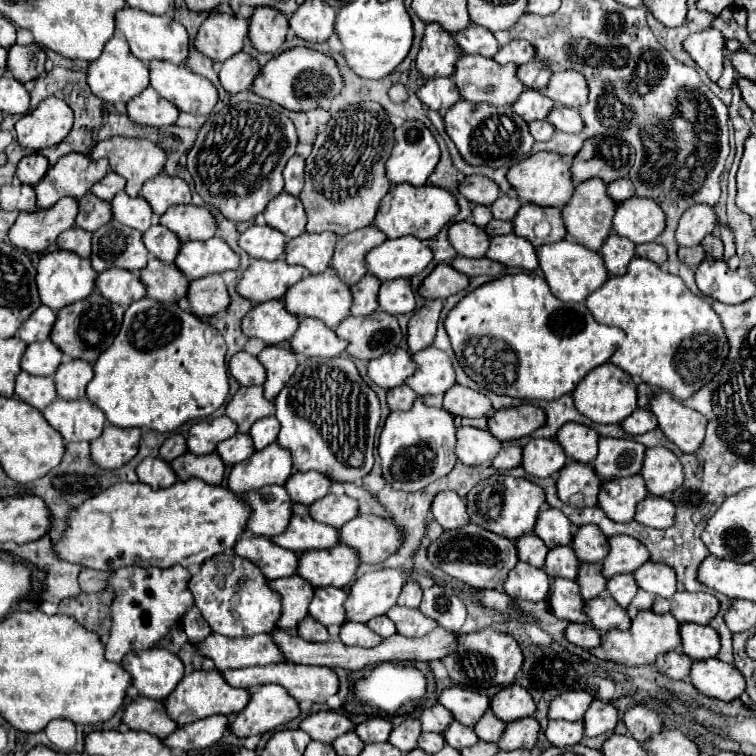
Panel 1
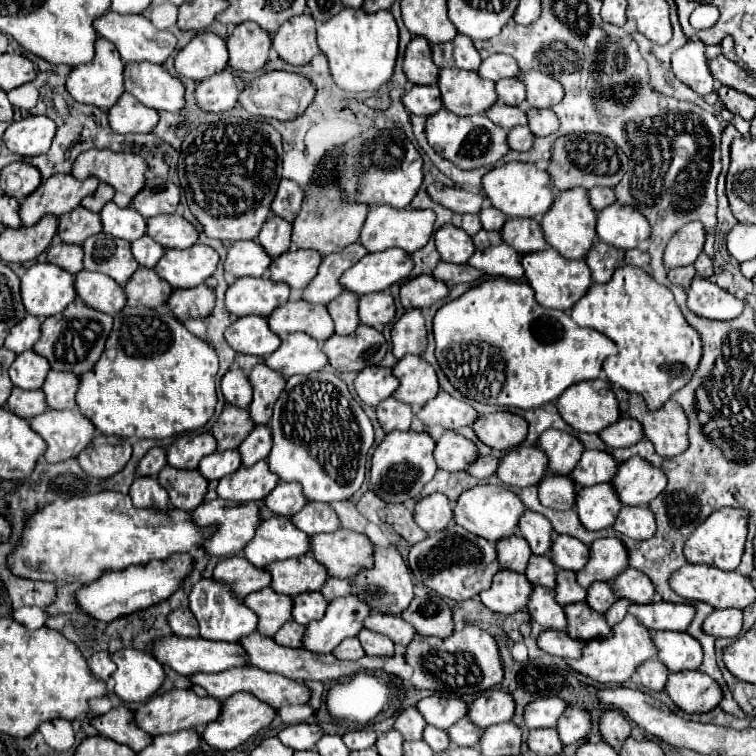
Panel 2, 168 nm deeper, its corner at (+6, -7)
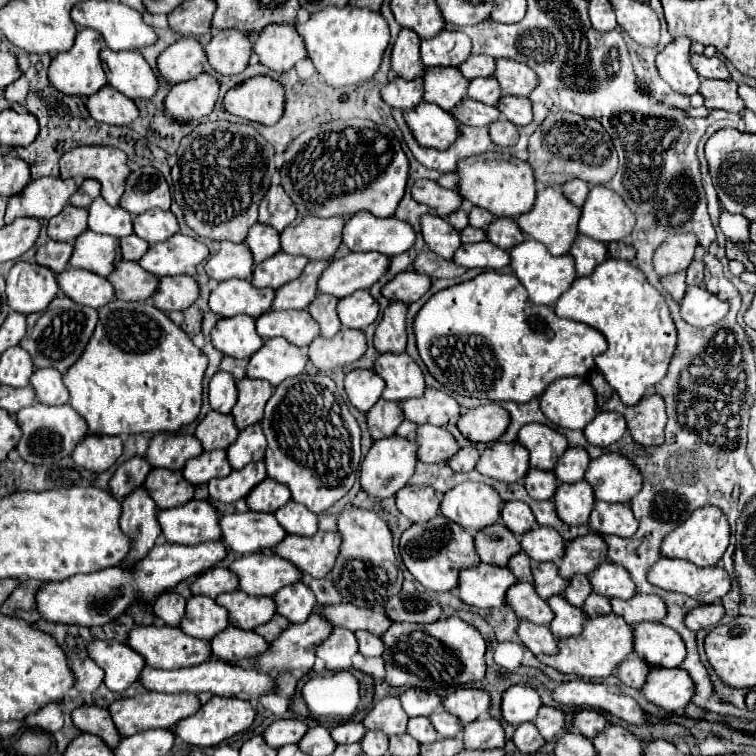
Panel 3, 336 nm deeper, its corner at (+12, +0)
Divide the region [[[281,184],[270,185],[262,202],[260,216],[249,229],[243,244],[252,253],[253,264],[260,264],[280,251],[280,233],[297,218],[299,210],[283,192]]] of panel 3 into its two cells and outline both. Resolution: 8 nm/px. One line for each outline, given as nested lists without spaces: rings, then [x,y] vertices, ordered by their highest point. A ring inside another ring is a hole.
[[[281,184],[270,185],[270,190],[260,202],[260,216],[257,219],[258,223],[266,224],[278,233],[292,224],[299,213],[297,206],[283,190]]]
[[[255,222],[249,229],[243,244],[252,253],[253,264],[260,264],[280,251],[280,233],[266,224]]]

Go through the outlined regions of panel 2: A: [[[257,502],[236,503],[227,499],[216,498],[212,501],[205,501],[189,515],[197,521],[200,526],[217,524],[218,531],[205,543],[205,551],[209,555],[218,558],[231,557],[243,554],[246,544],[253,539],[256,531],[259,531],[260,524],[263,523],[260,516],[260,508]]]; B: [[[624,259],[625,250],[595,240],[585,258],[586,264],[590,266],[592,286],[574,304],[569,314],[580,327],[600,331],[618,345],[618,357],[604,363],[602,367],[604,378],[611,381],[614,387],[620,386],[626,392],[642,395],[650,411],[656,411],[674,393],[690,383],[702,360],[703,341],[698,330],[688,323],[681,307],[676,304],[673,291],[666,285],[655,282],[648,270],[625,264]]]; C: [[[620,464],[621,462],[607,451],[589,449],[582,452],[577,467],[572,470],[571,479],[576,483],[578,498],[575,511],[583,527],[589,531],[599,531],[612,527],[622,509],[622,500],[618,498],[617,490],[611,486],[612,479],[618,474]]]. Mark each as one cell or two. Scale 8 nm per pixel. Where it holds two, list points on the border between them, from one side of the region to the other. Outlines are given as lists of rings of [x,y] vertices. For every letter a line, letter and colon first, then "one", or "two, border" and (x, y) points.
A: one
B: two, border (624, 264), (606, 282), (593, 283)
C: two, border (610, 483), (600, 482), (577, 488)

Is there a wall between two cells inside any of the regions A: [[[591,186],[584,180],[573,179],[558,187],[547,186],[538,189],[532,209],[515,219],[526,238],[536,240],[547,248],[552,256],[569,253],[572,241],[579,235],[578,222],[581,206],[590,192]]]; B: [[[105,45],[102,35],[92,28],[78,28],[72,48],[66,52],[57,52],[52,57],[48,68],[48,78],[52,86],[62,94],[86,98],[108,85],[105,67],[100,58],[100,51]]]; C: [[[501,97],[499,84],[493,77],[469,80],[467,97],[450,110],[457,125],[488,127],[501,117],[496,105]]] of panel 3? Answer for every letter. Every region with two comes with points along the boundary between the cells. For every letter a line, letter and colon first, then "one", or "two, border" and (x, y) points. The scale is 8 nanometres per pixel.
A: two, border (560, 186), (561, 193), (570, 202), (580, 207)
B: one
C: two, border (466, 97), (477, 102), (495, 105)

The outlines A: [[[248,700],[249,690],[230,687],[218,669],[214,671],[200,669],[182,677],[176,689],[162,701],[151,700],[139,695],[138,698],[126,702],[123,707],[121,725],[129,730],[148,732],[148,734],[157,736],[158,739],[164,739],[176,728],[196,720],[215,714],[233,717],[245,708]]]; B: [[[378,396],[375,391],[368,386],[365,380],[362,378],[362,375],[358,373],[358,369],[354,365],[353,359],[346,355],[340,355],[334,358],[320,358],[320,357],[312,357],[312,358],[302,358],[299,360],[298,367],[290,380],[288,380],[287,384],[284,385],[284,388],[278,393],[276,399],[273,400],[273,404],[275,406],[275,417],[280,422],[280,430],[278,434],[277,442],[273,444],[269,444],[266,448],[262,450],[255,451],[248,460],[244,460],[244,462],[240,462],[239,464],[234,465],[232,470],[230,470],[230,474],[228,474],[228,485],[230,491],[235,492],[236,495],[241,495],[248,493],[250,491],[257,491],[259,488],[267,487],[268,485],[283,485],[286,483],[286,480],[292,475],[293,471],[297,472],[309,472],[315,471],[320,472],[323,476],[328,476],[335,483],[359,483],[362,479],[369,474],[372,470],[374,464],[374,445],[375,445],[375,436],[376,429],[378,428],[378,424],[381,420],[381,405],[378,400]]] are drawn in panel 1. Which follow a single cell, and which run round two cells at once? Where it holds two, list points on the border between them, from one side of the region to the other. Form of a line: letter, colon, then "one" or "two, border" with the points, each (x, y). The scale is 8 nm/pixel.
A: two, border (161, 701), (167, 715), (179, 726)
B: two, border (276, 442), (289, 452), (294, 469)

